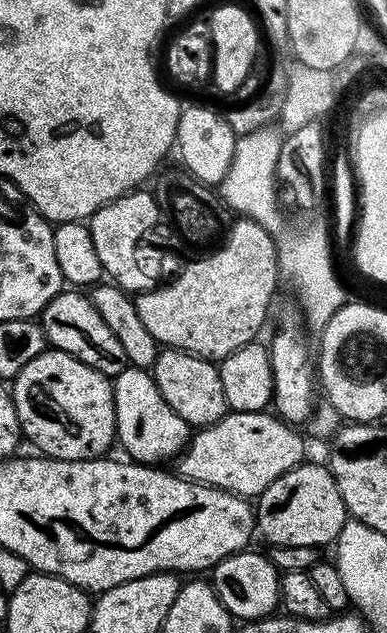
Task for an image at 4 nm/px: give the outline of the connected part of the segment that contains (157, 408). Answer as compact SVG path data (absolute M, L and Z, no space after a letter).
M128 366L121 375L115 376L112 384L114 393L114 405L116 406L116 437L119 446L124 446L124 451L129 460L142 463L145 465L163 464L163 459L175 460L188 446L190 438L190 428L170 405L166 405L166 397L158 393L158 385L152 380L151 374L147 370L139 367Z

